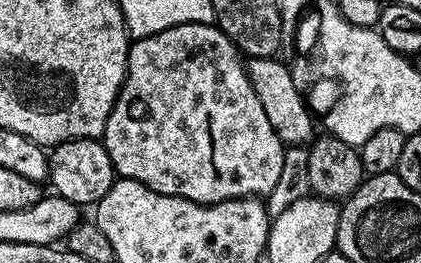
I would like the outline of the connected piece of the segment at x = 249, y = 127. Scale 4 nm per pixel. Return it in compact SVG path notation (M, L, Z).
M185 23L177 27L169 27L157 35L141 37L130 42L127 51L127 74L123 80L121 91L113 103L113 111L109 111L109 119L105 123L105 131L101 138L105 151L109 151L109 159L113 163L119 177L128 177L137 183L145 183L153 191L161 195L173 195L181 199L189 199L198 205L216 205L222 201L232 201L238 197L266 198L280 178L283 153L283 140L273 131L269 119L265 116L265 107L261 99L257 99L257 91L253 91L253 83L247 74L244 54L231 40L223 34L218 24L202 25L201 23Z

